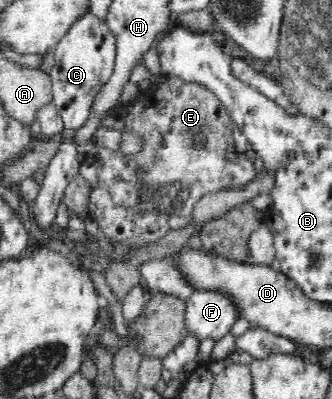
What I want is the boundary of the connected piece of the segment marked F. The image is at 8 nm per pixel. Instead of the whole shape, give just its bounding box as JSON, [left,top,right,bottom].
[186,289,241,340]

